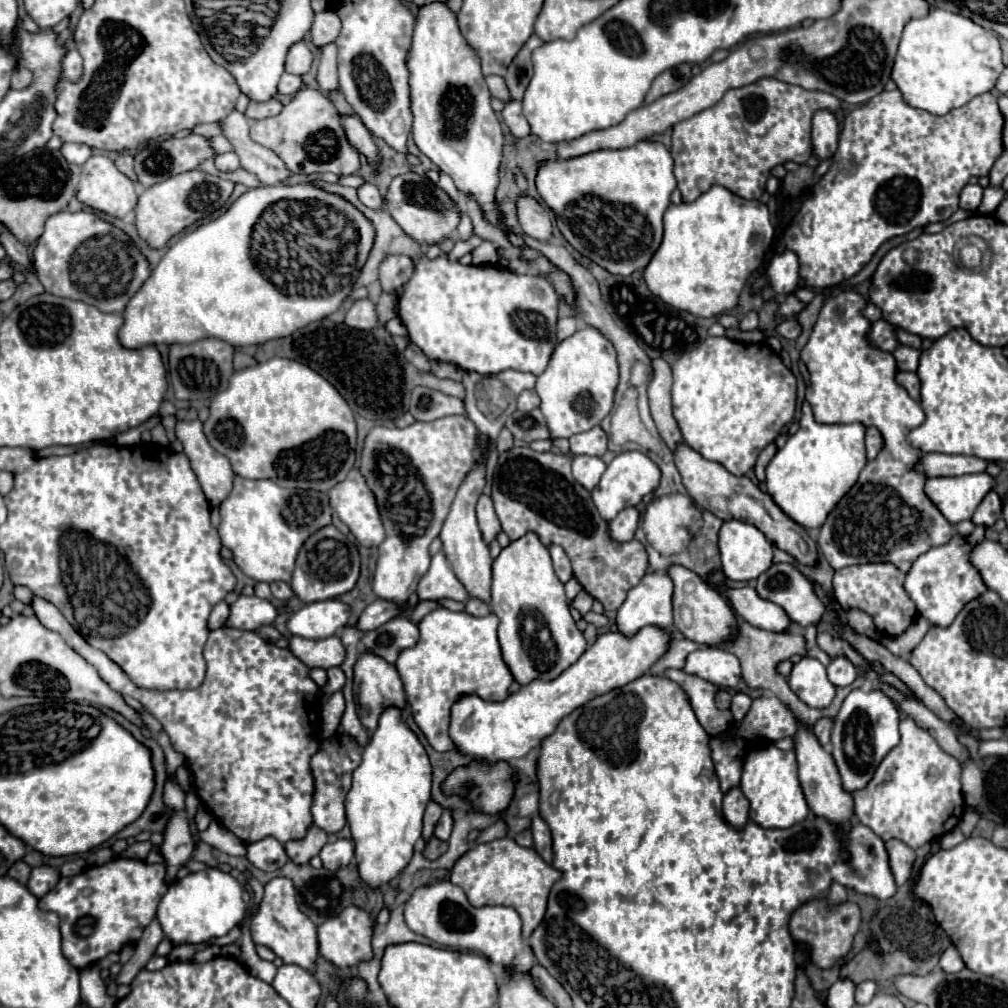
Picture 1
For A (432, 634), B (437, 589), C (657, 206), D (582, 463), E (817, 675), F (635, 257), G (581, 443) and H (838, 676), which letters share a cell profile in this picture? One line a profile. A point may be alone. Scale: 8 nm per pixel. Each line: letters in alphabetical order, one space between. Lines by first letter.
A
B
C F
D
E
G
H

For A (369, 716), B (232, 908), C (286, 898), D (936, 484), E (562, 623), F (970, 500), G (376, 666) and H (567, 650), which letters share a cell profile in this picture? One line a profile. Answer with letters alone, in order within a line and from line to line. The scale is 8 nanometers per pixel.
A G
B
C
D F
E H

